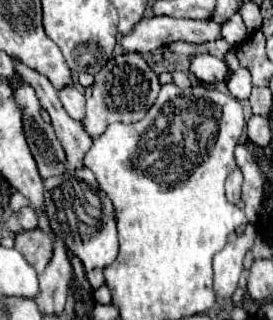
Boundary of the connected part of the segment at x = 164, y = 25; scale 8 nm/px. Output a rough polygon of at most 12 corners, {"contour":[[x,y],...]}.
{"contour":[[142,18],[122,38],[126,52],[168,42],[220,40],[214,20]]}

